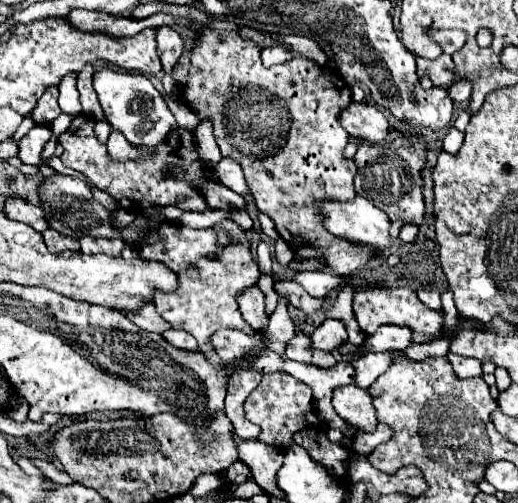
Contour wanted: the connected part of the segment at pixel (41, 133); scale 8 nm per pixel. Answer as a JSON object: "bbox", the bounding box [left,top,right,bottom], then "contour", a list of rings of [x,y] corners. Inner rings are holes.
{"bbox":[16,125,56,175],"contour":[[[34,125],[34,129],[30,129],[20,141],[18,141],[18,153],[16,157],[26,163],[26,165],[36,165],[40,169],[42,175],[56,175],[55,170],[46,166],[40,159],[40,153],[46,145],[46,141],[52,137],[50,127],[48,125]]]}

